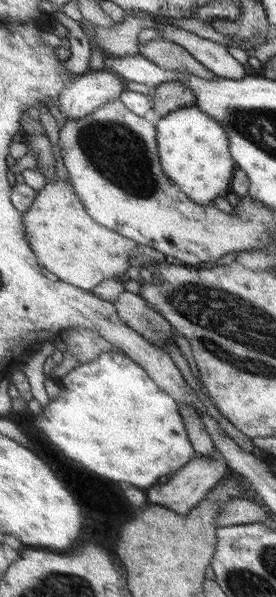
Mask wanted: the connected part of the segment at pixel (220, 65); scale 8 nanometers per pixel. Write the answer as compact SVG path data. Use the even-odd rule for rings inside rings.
M167 22L156 23L158 23L157 31L161 34L161 38L180 44L216 76L233 80L241 80L241 78L247 76L248 67L239 63L227 51L227 46L201 38L200 35L191 34L183 28L177 28L177 26Z

